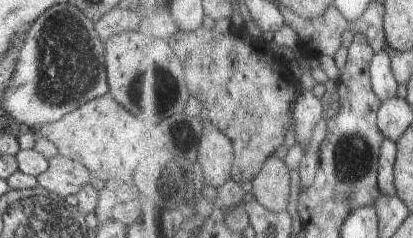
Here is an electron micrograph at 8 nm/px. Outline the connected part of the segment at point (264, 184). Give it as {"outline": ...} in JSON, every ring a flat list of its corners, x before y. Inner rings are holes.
{"outline":[[272,157,254,179,254,194,266,208,279,213,290,206,292,186,292,168,286,159]]}

